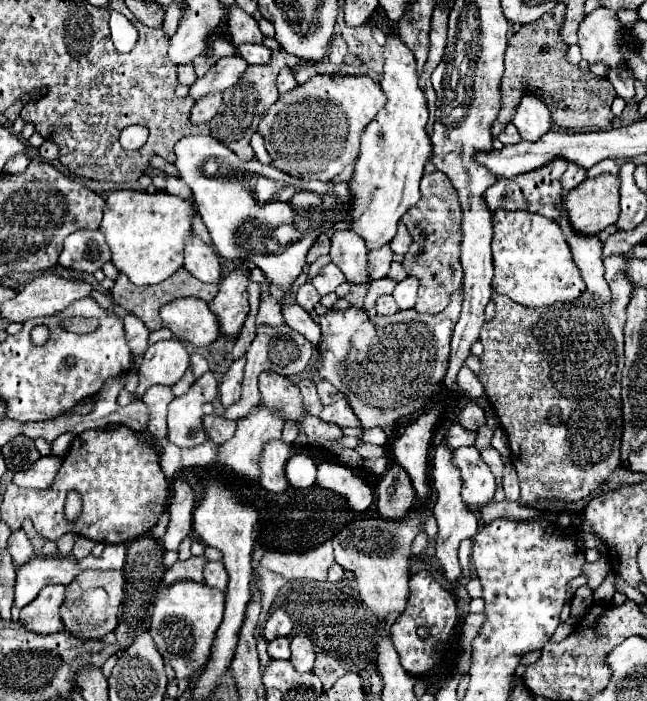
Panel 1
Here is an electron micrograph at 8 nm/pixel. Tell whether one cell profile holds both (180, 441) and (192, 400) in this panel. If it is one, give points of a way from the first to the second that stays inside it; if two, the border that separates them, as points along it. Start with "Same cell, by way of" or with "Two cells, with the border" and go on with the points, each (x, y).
Same cell, by way of (181, 421)

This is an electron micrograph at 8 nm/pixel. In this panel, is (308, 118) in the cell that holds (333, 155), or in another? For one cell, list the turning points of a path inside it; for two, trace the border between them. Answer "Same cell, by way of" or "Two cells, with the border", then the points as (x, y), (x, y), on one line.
Same cell, by way of (320, 139)

